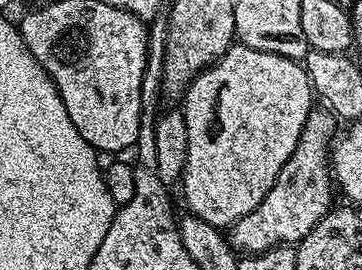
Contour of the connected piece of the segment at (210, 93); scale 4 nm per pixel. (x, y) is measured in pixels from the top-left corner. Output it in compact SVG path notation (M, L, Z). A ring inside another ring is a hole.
M234 44L215 63L206 67L204 71L194 76L193 81L186 87L183 93L183 113L187 120L187 168L183 179L185 186L185 202L188 213L194 214L199 220L207 220L207 224L218 228L234 226L247 212L251 212L271 192L279 172L283 172L283 164L291 160L295 152L295 144L299 144L299 136L303 132L303 124L307 124L307 116L315 108L315 95L313 85L309 82L309 73L304 65L296 58L287 56L275 56L271 52L255 52L255 48L247 48L240 44Z

